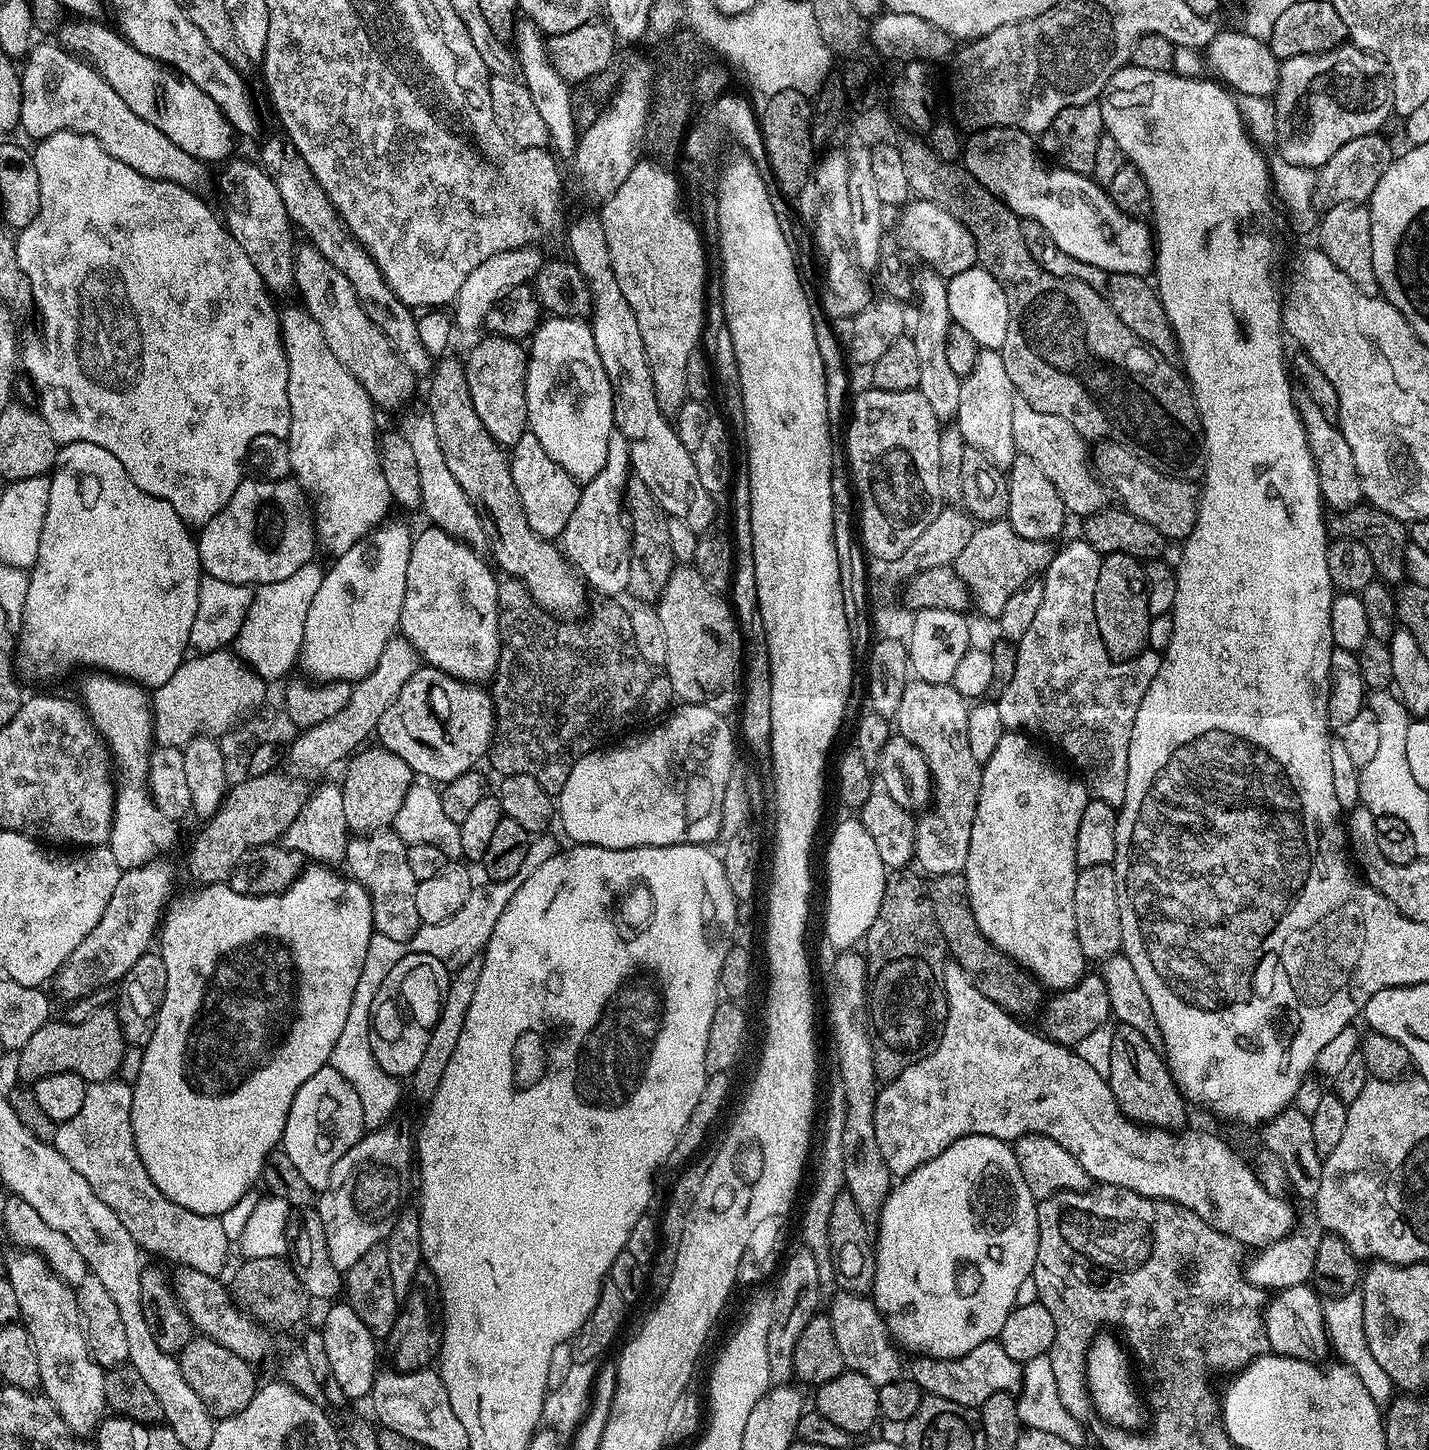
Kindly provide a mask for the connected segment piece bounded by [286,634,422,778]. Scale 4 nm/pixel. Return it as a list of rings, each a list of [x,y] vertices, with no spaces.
[[[395,635],[390,642],[386,642],[386,650],[382,650],[382,658],[378,658],[378,666],[374,666],[374,670],[370,670],[370,674],[366,674],[366,678],[355,681],[352,693],[347,702],[342,706],[342,710],[338,710],[330,718],[326,718],[317,724],[309,724],[303,729],[304,732],[292,744],[288,756],[286,752],[287,767],[296,771],[301,777],[308,777],[310,772],[332,768],[336,763],[347,761],[353,752],[357,751],[365,743],[364,740],[369,735],[375,733],[378,722],[382,718],[382,714],[386,714],[386,706],[390,706],[390,702],[394,702],[394,698],[398,698],[398,690],[402,690],[402,686],[406,686],[408,679],[422,667],[422,661],[418,650],[404,636]]]

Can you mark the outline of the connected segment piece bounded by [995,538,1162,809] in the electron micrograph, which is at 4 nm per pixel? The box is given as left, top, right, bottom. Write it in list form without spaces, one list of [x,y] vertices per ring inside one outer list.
[[[1076,538],[1076,540],[1068,543],[1061,552],[1059,549],[1053,555],[1048,568],[1042,573],[1044,589],[1042,590],[1042,604],[1038,609],[1038,614],[1035,615],[1034,622],[1030,625],[1030,630],[1026,631],[1026,634],[1023,634],[1016,644],[1018,666],[1014,670],[1006,690],[1002,690],[1002,694],[995,703],[998,706],[998,714],[1002,714],[1002,722],[1005,729],[1023,730],[1025,733],[1035,734],[1037,737],[1045,736],[1054,747],[1061,748],[1072,759],[1074,767],[1080,768],[1081,773],[1079,772],[1079,775],[1082,777],[1091,799],[1101,800],[1110,805],[1110,807],[1119,809],[1126,798],[1126,778],[1128,777],[1130,738],[1134,730],[1134,718],[1138,718],[1138,706],[1142,706],[1142,698],[1146,698],[1146,690],[1150,690],[1150,682],[1154,682],[1154,674],[1158,674],[1162,656],[1159,652],[1145,650],[1139,656],[1133,656],[1130,660],[1113,660],[1112,655],[1106,650],[1106,646],[1098,634],[1098,622],[1094,618],[1094,590],[1098,586],[1098,570],[1100,569],[1101,559],[1101,552],[1094,550],[1082,538]]]

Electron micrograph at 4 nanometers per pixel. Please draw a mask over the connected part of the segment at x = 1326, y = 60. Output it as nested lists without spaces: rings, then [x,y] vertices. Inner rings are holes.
[[[1348,42],[1341,47],[1330,50],[1329,52],[1323,52],[1317,56],[1299,56],[1298,58],[1290,58],[1289,60],[1283,61],[1280,66],[1280,85],[1276,88],[1274,103],[1277,114],[1275,151],[1280,151],[1281,158],[1285,160],[1288,166],[1316,170],[1332,157],[1334,150],[1342,150],[1342,146],[1346,146],[1346,142],[1354,142],[1354,138],[1362,138],[1366,134],[1380,132],[1383,129],[1382,126],[1387,122],[1388,116],[1391,117],[1393,115],[1391,78],[1380,57],[1364,52],[1362,49],[1356,48],[1351,42]]]

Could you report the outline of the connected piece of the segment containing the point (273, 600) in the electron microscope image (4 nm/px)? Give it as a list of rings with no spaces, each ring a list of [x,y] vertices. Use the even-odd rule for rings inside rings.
[[[318,564],[302,566],[302,570],[294,570],[290,578],[259,585],[252,593],[250,608],[234,641],[234,652],[265,682],[283,681],[289,675],[287,672],[297,667],[302,634],[306,631],[306,614],[310,602],[314,602],[314,594],[318,594],[318,586],[322,586],[325,573]]]

